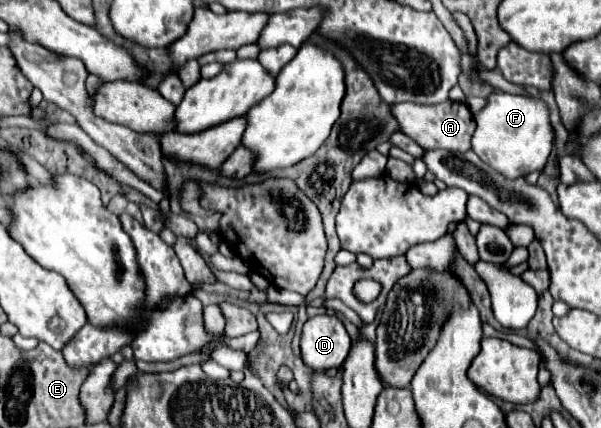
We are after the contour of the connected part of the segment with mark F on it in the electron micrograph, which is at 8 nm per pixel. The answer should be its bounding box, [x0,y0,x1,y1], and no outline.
[471,91,553,179]

